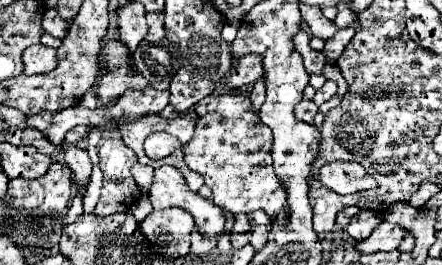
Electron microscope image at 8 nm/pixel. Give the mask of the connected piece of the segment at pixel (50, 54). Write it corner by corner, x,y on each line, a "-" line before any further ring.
32,45
24,51
22,55
24,61
24,73
26,75
38,75
38,73
48,73
56,69
56,49
40,45

